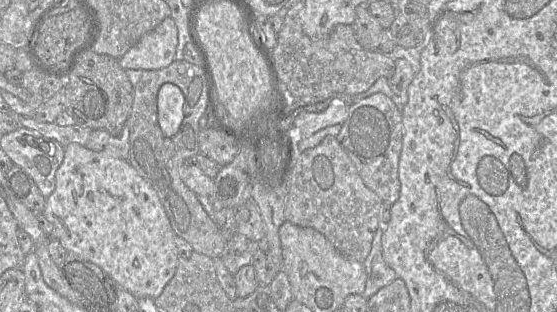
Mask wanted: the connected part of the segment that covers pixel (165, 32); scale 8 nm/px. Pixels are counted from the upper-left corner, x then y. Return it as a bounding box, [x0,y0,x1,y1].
[119,17,178,70]

